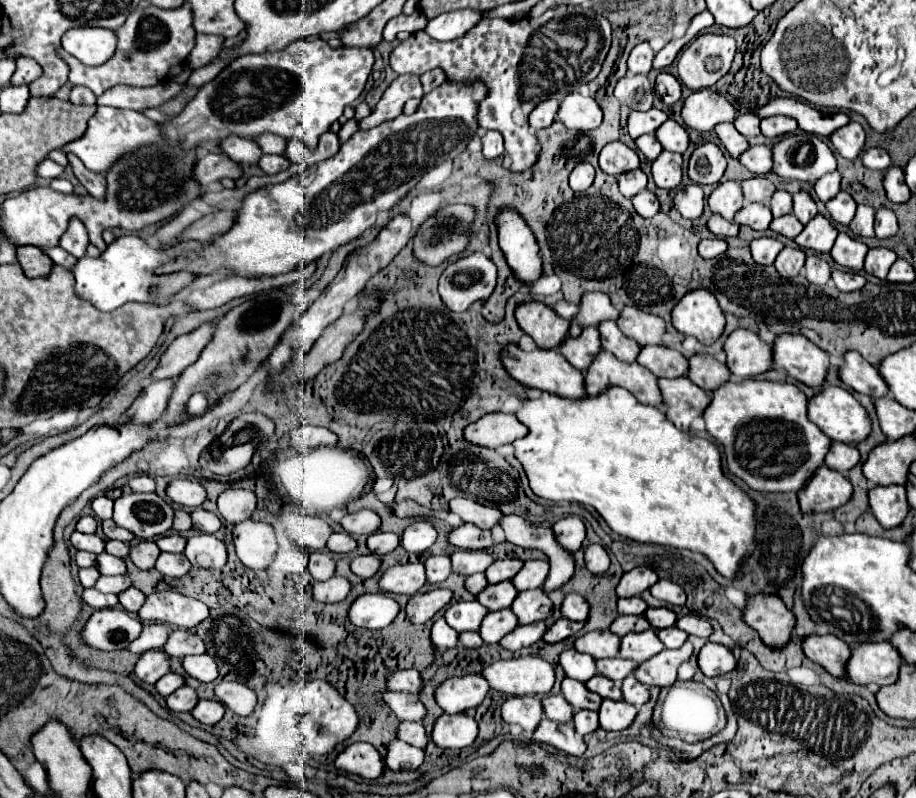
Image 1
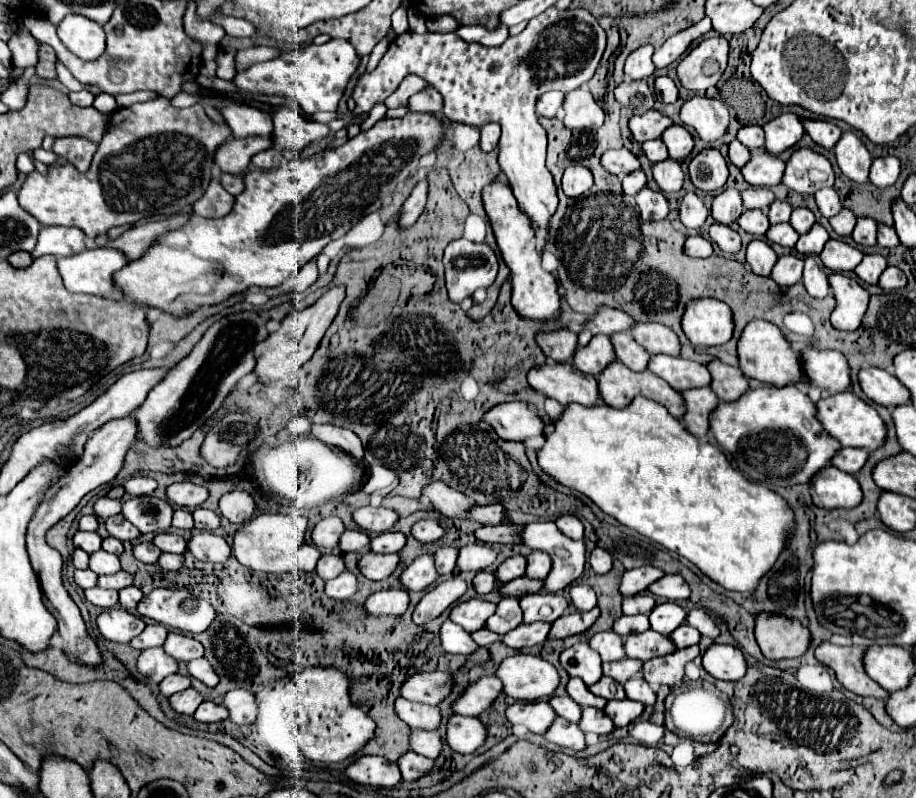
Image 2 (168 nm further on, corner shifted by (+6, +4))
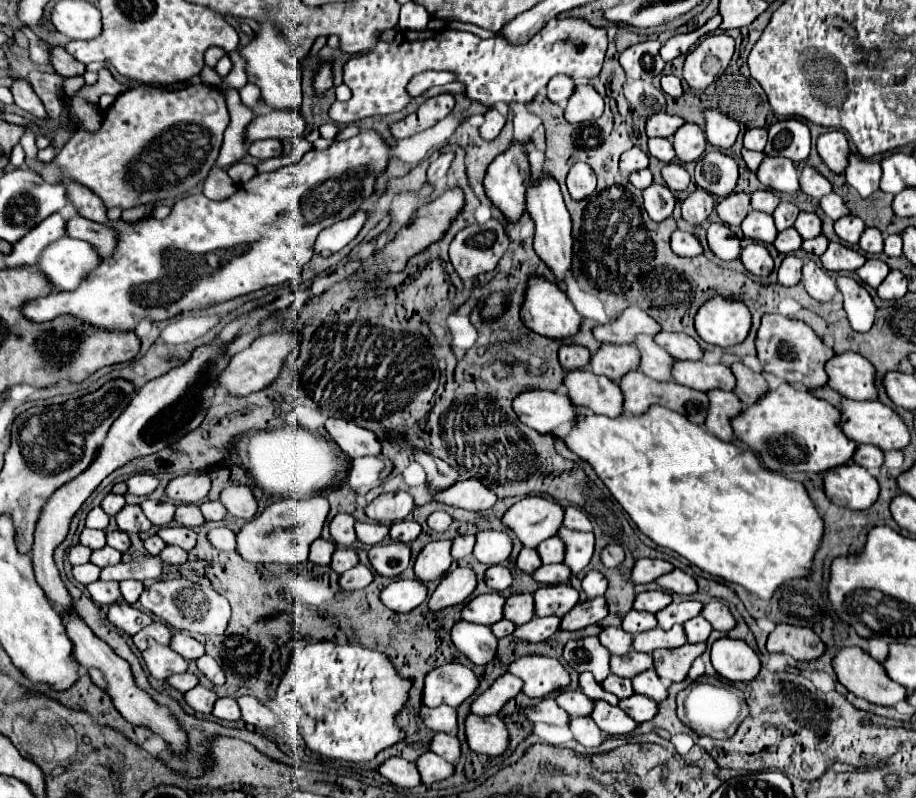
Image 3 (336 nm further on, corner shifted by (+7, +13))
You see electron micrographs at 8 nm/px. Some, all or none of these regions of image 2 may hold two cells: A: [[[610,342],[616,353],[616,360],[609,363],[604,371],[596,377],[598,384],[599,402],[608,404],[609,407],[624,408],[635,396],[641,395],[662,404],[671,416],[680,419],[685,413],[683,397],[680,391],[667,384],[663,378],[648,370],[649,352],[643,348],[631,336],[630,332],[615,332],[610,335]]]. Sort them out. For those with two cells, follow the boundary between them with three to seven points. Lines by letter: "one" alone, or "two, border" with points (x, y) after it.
A: two, border (616, 359), (635, 371), (647, 369)

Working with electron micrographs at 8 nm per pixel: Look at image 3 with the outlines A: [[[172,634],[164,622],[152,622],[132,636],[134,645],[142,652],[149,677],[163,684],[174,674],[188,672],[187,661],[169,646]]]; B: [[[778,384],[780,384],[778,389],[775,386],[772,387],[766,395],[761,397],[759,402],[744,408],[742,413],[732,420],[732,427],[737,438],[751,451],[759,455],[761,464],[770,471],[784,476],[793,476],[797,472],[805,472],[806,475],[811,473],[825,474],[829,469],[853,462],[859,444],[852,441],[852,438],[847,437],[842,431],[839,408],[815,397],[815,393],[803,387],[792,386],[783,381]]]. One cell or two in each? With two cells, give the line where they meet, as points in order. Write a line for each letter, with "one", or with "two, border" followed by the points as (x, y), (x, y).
A: two, border (168, 646), (151, 641), (148, 644), (148, 648), (142, 652)
B: one

